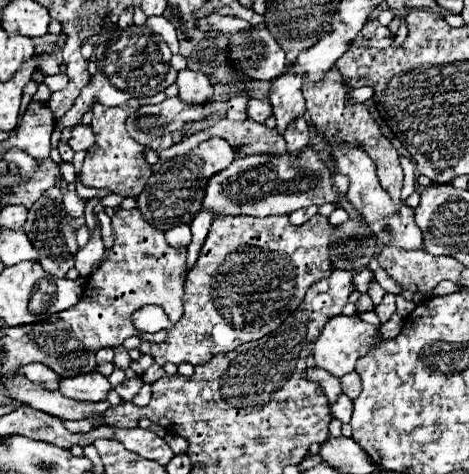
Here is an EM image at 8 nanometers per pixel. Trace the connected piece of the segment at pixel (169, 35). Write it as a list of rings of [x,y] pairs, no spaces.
[[[147,17],[145,27],[149,27],[153,33],[161,35],[161,39],[169,45],[171,53],[179,51],[179,41],[177,41],[177,35],[175,35],[175,27],[165,17]]]

